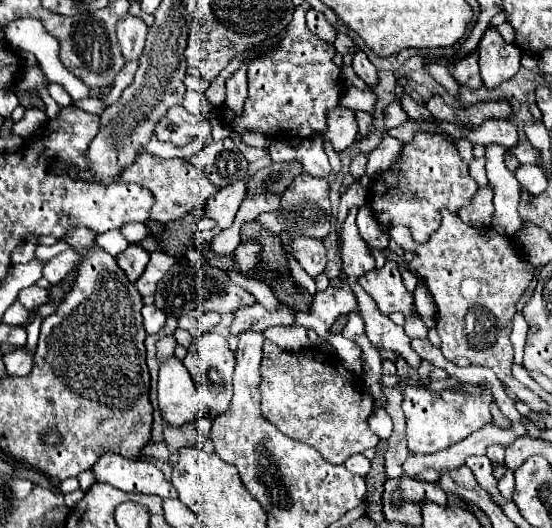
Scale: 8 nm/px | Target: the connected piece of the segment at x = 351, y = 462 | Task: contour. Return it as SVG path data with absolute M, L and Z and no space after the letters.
M355 454L355 456L351 456L351 458L345 462L345 466L347 466L353 474L365 476L365 474L369 472L369 468L371 468L371 462L369 462L363 454Z

